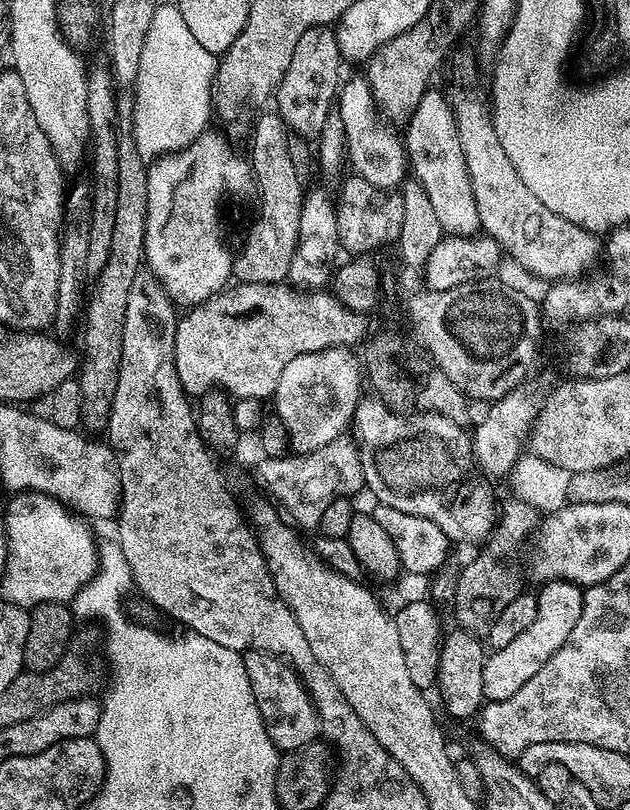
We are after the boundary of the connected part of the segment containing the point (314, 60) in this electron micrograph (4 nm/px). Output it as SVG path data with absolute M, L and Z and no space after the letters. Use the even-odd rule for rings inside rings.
M319 24L298 38L298 46L294 46L294 54L290 57L290 66L286 66L286 74L274 93L275 107L291 131L305 138L320 136L326 120L334 114L334 105L338 100L342 83L340 64L342 57L335 27Z

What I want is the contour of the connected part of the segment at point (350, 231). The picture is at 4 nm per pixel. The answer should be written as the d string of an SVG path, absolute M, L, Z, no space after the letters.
M348 174L335 203L340 243L345 253L370 254L380 242L399 241L404 213L404 198L399 191L379 188L362 176Z

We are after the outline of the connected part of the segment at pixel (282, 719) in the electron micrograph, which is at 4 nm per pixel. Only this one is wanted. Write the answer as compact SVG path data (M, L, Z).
M249 650L243 653L243 658L258 710L277 749L281 753L293 752L307 744L317 743L322 736L320 715L300 672L281 657L263 650Z

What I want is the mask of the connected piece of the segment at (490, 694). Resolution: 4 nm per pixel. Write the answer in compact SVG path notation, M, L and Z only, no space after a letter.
M552 578L544 583L548 584L542 585L540 592L535 593L538 615L534 617L532 625L523 634L518 634L514 642L487 653L482 670L482 690L485 701L510 698L514 690L526 686L526 682L534 678L534 674L538 674L538 670L542 670L542 666L546 666L548 659L564 645L566 638L570 638L570 630L574 630L578 618L582 618L584 588L581 585L559 578Z

